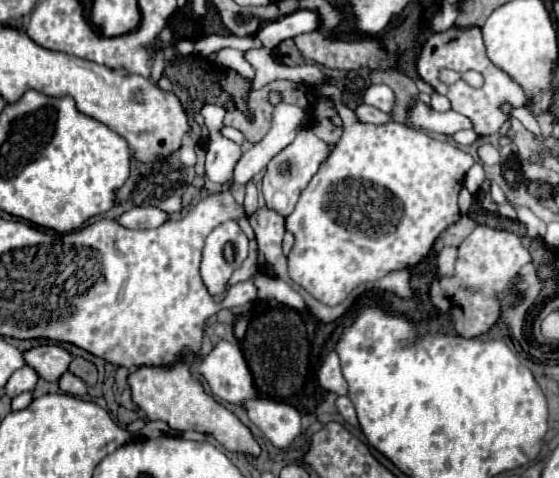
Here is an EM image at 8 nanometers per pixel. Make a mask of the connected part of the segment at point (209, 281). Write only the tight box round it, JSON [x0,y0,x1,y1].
[201,220,247,296]

